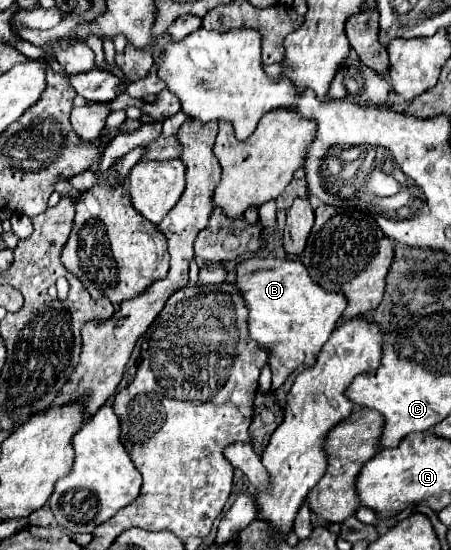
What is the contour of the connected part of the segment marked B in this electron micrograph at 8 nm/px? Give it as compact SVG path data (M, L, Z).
M249 258L235 270L237 288L249 306L249 334L259 346L269 350L273 390L277 390L299 366L315 364L323 344L343 318L347 298L319 288L299 260Z

